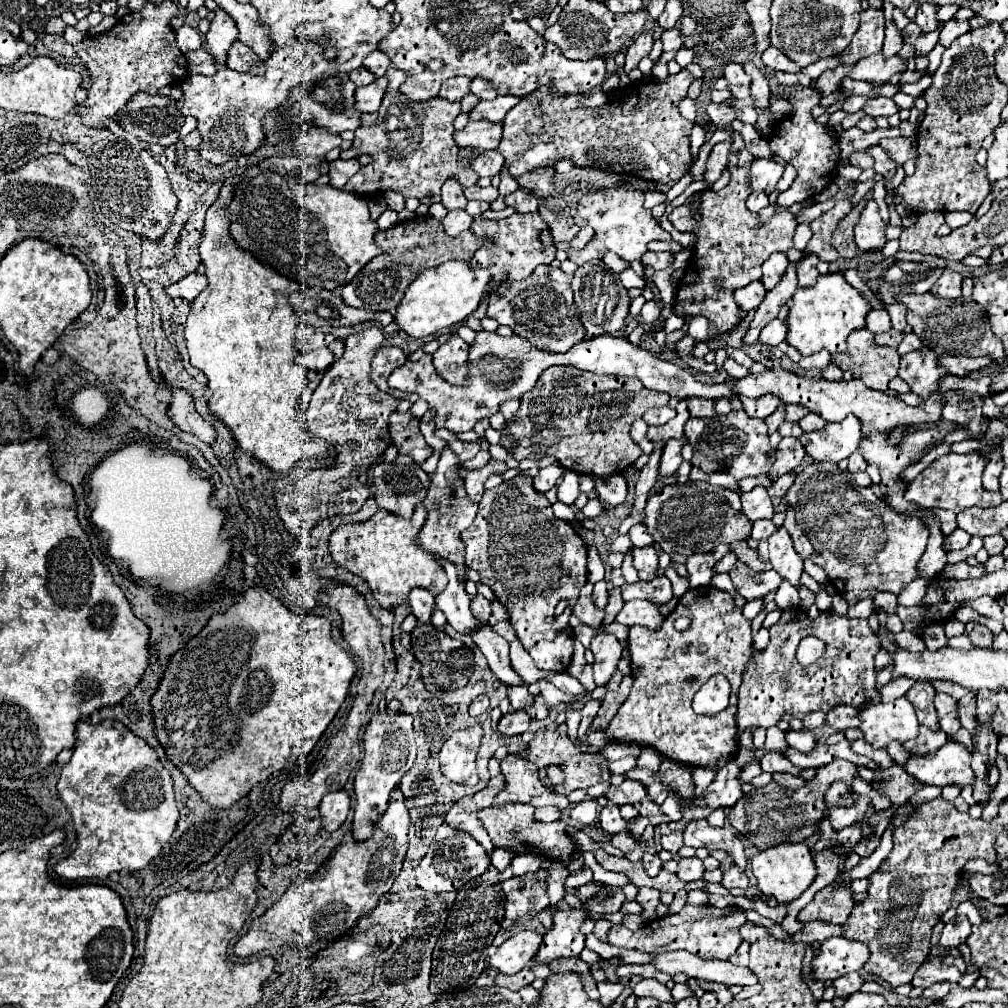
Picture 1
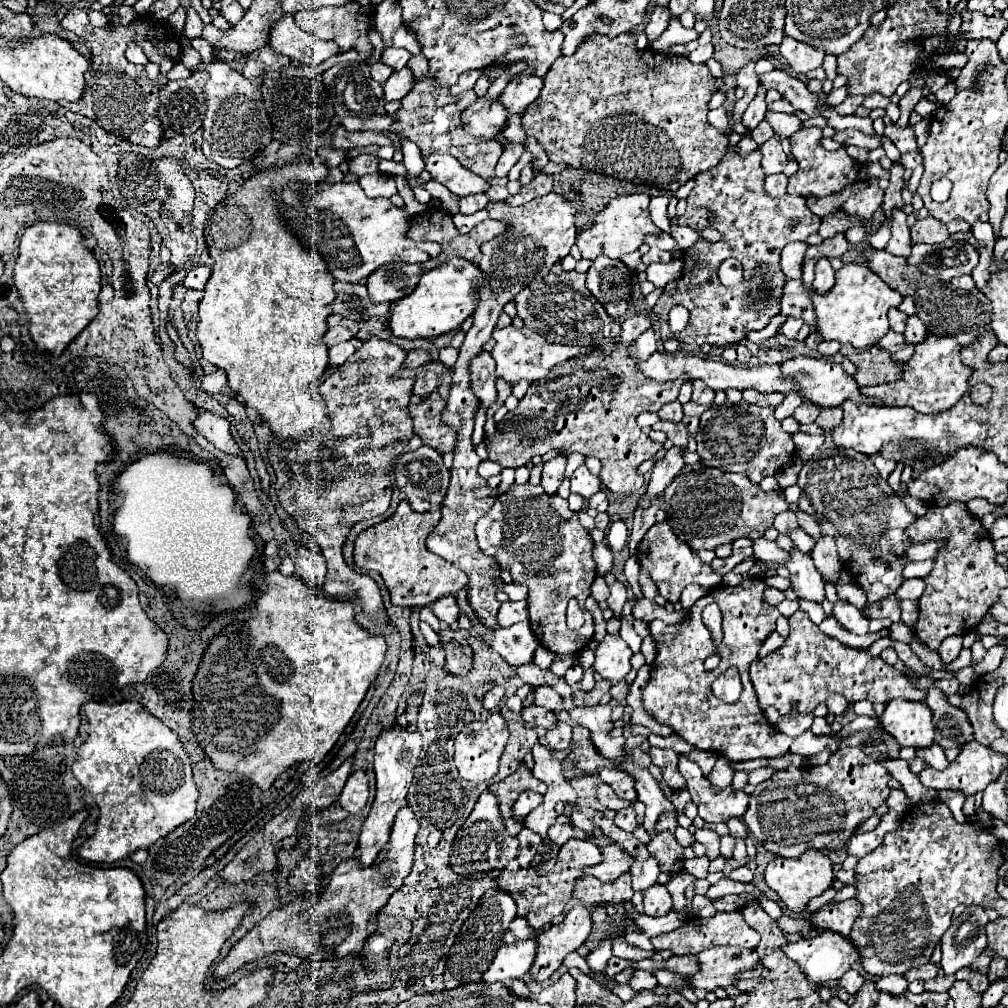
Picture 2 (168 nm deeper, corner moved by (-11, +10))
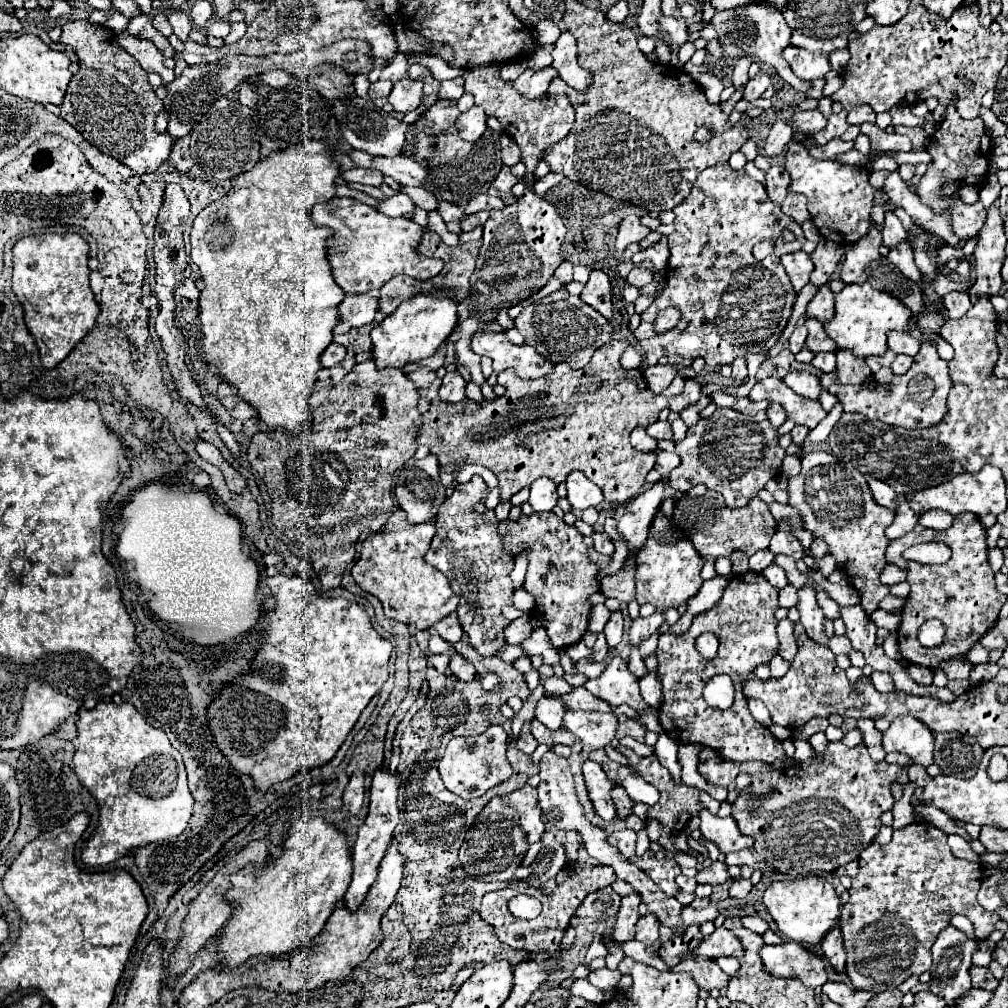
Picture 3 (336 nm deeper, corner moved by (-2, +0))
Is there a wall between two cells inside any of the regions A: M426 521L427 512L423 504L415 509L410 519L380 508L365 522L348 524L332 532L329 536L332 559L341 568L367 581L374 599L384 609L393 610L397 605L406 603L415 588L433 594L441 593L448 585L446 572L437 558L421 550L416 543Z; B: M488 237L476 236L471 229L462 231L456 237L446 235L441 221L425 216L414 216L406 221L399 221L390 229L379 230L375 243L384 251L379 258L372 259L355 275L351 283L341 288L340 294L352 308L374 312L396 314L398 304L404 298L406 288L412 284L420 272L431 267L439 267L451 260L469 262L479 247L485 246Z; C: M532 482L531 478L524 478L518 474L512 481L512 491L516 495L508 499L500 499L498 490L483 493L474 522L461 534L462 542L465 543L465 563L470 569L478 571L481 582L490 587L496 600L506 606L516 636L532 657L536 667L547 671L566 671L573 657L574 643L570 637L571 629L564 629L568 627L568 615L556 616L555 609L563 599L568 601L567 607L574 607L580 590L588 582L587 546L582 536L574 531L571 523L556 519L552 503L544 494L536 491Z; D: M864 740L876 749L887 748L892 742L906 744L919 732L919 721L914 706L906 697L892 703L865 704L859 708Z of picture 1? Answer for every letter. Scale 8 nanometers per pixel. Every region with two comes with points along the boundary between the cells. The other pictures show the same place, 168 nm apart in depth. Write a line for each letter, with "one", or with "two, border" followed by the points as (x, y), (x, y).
A: one
B: one
C: one
D: one

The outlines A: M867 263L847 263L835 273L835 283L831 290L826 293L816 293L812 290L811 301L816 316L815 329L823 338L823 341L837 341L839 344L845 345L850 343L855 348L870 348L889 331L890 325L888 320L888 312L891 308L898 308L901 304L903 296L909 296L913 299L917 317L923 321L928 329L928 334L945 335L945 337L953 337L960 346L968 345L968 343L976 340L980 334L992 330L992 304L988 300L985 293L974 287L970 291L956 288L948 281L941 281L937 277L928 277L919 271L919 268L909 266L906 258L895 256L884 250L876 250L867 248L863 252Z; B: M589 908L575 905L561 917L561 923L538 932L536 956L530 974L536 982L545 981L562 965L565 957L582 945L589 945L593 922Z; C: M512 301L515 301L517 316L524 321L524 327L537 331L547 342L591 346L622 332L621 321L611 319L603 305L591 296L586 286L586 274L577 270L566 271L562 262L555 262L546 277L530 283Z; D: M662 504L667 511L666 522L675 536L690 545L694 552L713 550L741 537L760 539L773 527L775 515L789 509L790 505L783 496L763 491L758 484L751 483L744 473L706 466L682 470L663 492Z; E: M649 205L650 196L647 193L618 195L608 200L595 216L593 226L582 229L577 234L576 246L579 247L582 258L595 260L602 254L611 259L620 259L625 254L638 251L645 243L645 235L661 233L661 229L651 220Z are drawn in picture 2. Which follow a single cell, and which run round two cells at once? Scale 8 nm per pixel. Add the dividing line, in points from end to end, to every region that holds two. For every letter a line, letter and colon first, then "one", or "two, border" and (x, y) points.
A: two, border (867, 263), (873, 272), (902, 296)
B: one
C: one
D: one
E: one

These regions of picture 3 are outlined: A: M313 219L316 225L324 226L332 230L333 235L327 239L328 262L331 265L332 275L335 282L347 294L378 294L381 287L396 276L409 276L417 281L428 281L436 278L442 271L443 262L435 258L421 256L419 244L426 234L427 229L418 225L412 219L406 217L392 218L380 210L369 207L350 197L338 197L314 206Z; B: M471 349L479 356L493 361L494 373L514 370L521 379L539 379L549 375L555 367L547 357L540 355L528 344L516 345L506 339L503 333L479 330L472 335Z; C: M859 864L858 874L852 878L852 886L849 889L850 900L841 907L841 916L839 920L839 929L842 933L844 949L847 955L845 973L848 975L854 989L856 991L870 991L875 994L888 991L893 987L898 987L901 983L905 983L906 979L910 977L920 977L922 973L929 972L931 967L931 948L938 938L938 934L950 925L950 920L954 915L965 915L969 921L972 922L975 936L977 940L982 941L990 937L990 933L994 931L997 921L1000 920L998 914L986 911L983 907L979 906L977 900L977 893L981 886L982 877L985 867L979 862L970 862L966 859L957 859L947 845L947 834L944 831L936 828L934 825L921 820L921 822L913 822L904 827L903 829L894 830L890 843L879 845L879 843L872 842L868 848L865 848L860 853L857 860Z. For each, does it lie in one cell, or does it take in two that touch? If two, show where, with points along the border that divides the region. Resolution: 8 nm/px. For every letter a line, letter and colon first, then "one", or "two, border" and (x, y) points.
A: one
B: one
C: one

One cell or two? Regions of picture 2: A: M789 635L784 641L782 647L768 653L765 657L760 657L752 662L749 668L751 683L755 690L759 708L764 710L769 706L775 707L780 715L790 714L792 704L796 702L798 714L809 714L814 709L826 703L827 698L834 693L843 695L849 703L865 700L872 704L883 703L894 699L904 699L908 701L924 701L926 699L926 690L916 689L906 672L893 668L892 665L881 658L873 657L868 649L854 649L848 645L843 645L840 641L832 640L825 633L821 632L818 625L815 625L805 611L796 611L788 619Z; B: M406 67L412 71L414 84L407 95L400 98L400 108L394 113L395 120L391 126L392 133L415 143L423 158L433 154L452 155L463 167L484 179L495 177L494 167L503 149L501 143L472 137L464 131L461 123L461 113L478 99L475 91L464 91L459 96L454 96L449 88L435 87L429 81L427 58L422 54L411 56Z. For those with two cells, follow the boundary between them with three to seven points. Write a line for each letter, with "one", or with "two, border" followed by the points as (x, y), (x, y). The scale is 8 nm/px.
A: one
B: one

